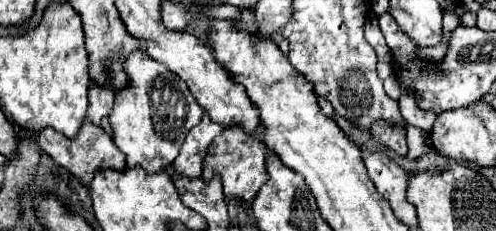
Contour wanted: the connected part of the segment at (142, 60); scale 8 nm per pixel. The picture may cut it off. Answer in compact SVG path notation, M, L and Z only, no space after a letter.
M135 49L129 53L123 71L129 83L115 93L115 107L109 113L113 143L125 153L127 167L141 165L149 173L159 173L175 161L187 131L199 123L203 109L179 75L169 71L163 63L149 59L143 51Z

